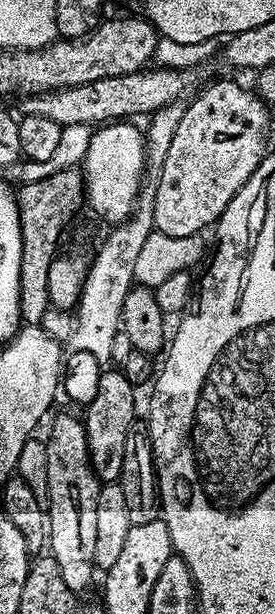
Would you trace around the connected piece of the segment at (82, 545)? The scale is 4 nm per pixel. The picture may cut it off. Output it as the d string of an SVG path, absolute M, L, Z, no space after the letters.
M62 414L50 426L50 435L45 435L48 452L48 550L49 557L56 560L58 575L64 580L67 588L83 592L90 586L96 575L94 557L96 556L96 500L100 485L94 475L94 463L90 456L90 437L86 434L86 424L81 417L73 418Z

